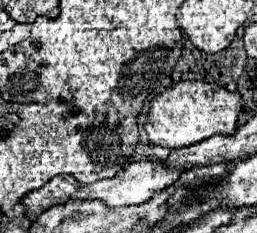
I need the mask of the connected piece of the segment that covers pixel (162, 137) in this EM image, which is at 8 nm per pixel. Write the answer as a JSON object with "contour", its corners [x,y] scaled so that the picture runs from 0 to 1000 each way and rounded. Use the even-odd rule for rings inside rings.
{"contour":[[[700,348],[591,425],[560,545],[584,614],[654,639],[700,639],[763,622],[825,579],[903,579],[918,562],[918,511],[934,476],[934,399],[895,399],[872,373],[794,348]]]}

